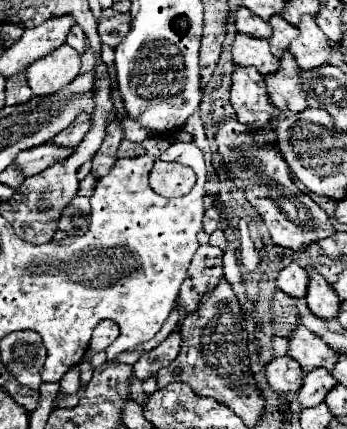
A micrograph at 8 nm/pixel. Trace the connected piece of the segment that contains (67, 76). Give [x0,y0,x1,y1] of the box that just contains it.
[26,46,80,96]

